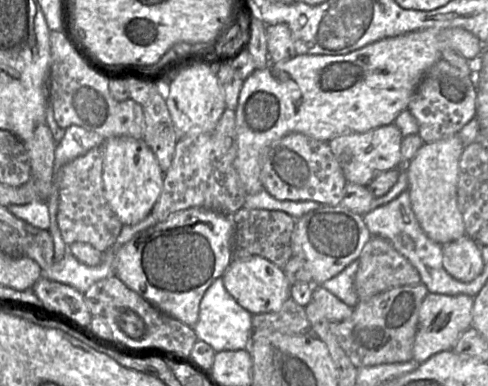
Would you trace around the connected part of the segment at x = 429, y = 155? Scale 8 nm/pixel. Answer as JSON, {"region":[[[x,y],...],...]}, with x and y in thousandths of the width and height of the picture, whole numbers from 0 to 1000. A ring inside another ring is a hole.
{"region":[[[934,347],[887,370],[869,370],[832,422],[842,539],[871,606],[902,635],[955,611],[936,523],[941,415],[949,391],[943,352]]]}

